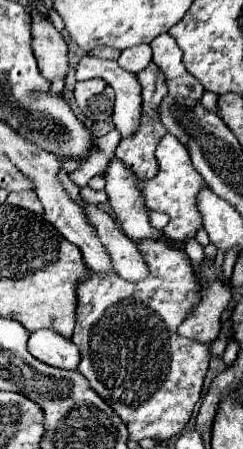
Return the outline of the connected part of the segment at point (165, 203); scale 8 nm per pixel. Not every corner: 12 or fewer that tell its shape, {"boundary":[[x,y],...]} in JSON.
{"boundary":[[171,134],[157,146],[159,174],[139,182],[145,206],[169,214],[163,234],[203,228],[205,180]]}

